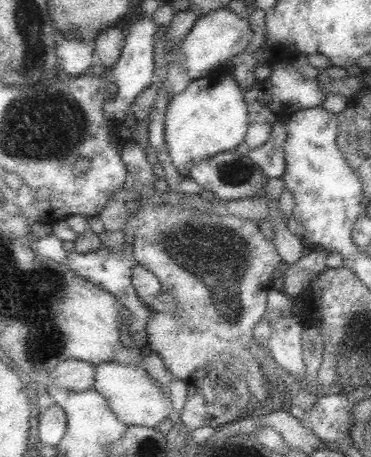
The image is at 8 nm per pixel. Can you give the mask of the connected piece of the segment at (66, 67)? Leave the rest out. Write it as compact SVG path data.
M60 38L56 57L62 76L81 76L97 69L94 49L94 41Z

